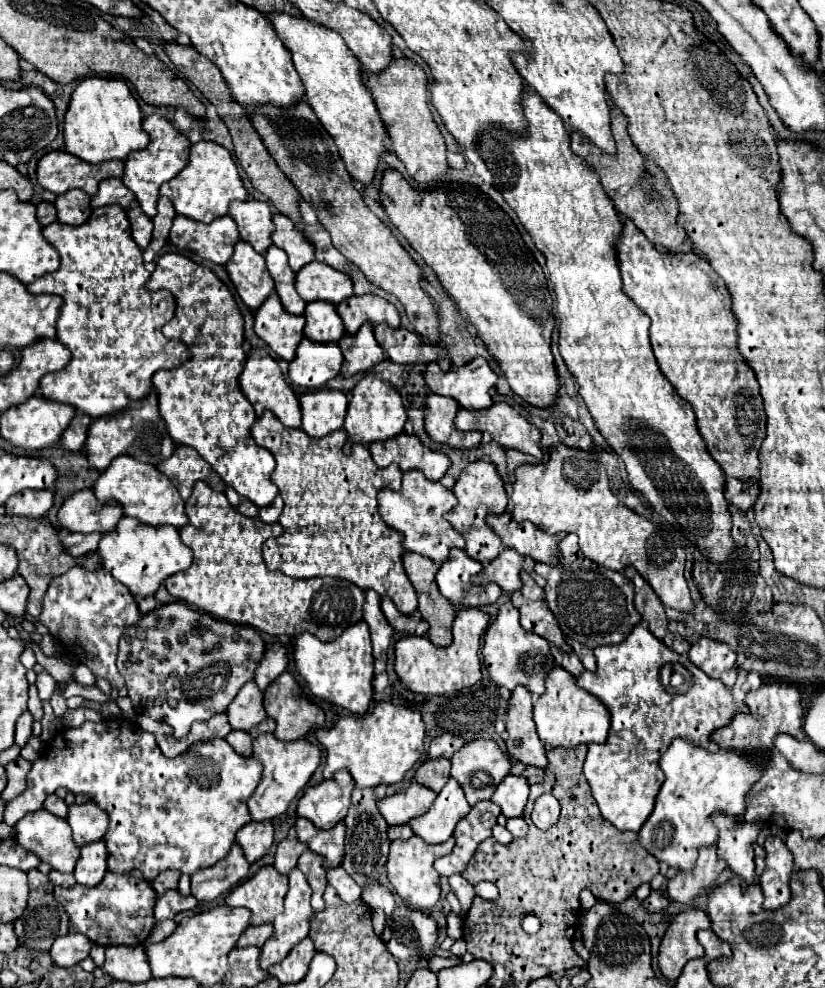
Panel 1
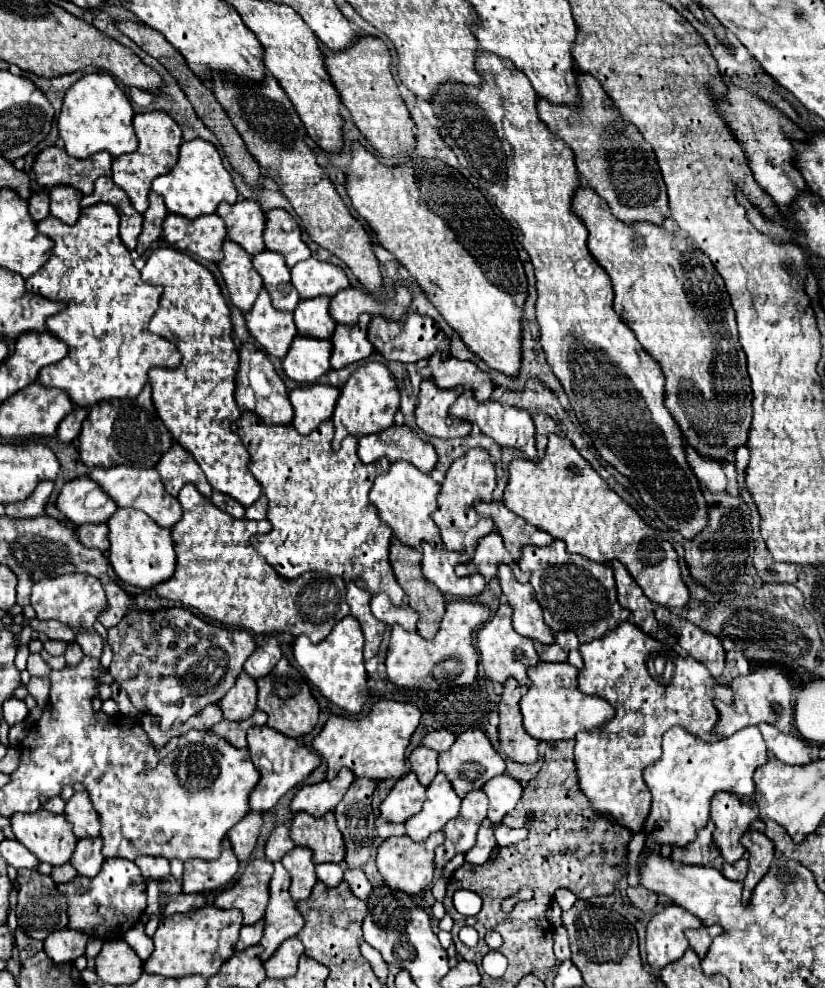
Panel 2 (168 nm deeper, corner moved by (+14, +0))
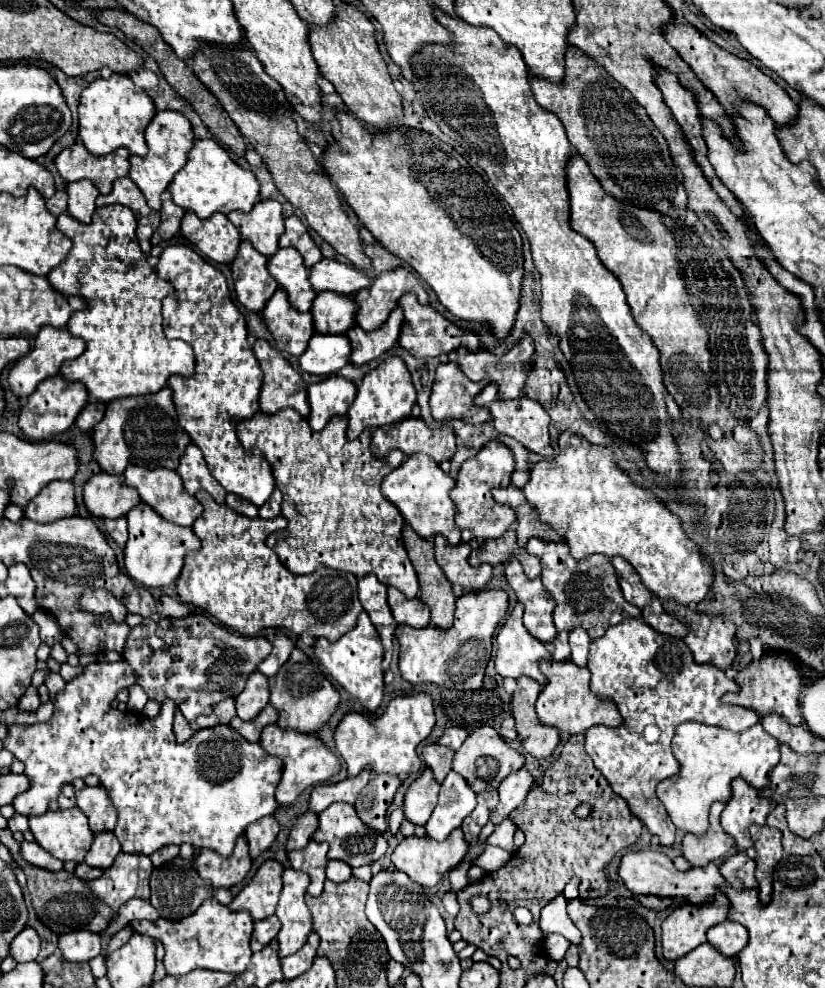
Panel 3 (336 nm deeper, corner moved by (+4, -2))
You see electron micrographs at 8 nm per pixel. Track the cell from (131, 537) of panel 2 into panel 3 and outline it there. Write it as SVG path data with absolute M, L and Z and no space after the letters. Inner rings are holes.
M138 503L126 515L126 519L130 537L124 547L124 565L128 577L144 587L164 587L174 583L182 571L184 555L200 547L200 539L194 535L194 531L190 527L180 527L164 521L146 503Z

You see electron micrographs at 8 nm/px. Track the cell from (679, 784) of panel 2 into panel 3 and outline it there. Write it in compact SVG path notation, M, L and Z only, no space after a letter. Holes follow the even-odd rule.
M696 721L678 725L672 739L672 753L680 765L680 771L670 779L660 781L656 787L656 793L664 803L672 823L686 833L702 837L704 831L708 831L710 805L716 801L728 801L732 779L742 777L756 789L768 785L768 775L780 761L778 747L780 743L768 735L760 723L742 733L732 733L728 729L710 727Z

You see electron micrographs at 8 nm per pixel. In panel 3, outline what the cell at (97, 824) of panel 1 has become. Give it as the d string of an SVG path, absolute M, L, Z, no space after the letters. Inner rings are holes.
M84 787L82 791L76 793L78 807L80 811L88 817L90 829L94 833L104 833L112 831L116 827L116 809L110 805L112 801L108 799L104 787Z

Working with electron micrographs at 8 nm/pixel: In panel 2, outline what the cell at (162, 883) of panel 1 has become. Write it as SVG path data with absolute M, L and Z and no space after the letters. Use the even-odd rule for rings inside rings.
M138 857L134 863L140 867L144 879L164 879L170 875L170 865L162 857Z

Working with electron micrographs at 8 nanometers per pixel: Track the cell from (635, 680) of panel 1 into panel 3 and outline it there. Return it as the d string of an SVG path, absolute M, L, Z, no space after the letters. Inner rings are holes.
M624 619L624 623L608 627L600 639L594 639L588 669L592 673L592 693L612 699L624 723L616 729L588 729L586 753L648 831L656 833L662 845L672 845L676 827L656 797L656 783L676 775L676 759L670 751L674 729L684 721L700 721L740 733L756 725L760 717L744 707L722 703L723 695L740 691L739 685L712 665L694 663L682 639L652 631L644 619Z

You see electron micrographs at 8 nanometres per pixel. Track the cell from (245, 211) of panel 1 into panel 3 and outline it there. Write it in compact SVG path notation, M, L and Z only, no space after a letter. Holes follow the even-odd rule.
M276 199L258 201L248 213L232 211L228 213L228 219L258 253L272 257L278 251L278 239L284 233L284 217Z

